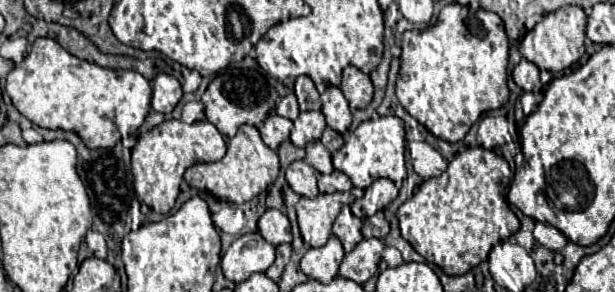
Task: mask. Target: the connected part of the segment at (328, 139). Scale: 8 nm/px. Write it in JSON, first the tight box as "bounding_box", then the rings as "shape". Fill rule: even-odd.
{"bounding_box":[320,128,344,152],"shape":[[[326,128],[320,140],[322,140],[322,144],[324,144],[324,146],[328,148],[330,152],[336,152],[336,150],[338,150],[338,148],[344,144],[344,138],[342,138],[342,134],[334,132],[332,128]]]}

